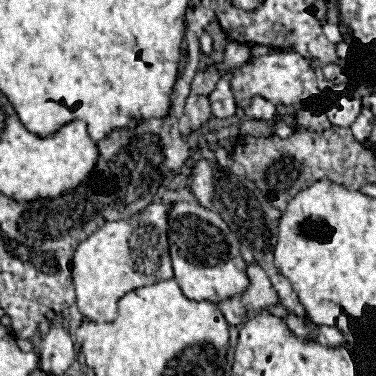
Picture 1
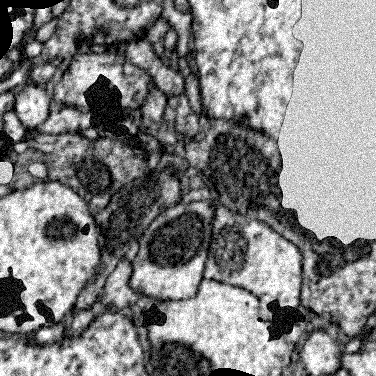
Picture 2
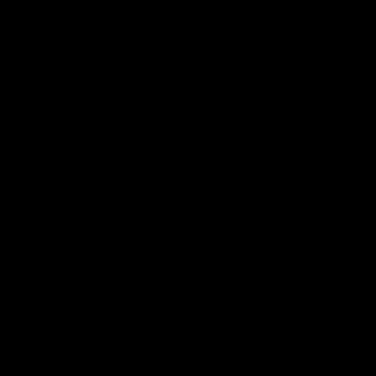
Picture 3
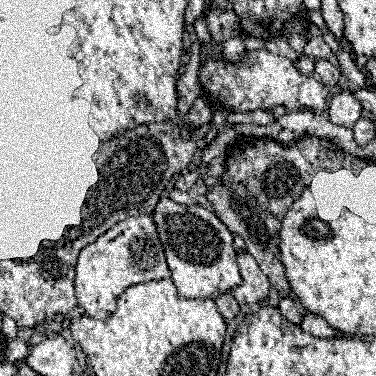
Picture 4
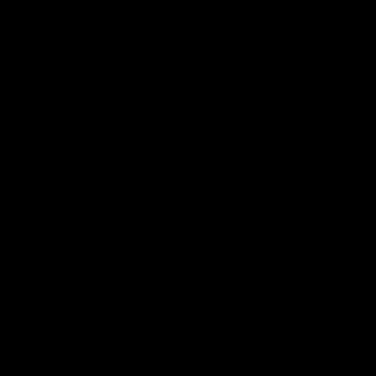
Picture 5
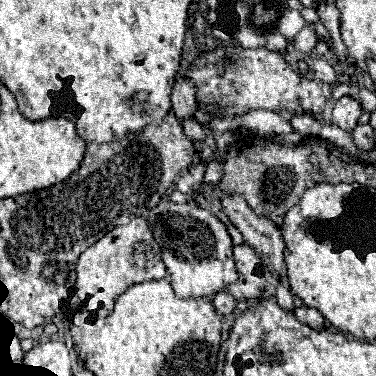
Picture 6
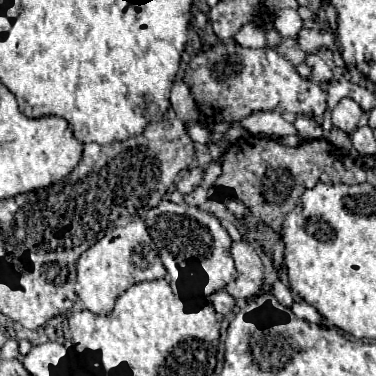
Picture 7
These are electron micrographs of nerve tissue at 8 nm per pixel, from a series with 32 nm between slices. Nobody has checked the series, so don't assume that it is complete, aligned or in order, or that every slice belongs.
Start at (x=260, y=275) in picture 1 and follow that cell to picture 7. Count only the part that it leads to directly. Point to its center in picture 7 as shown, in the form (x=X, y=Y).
(x=249, y=266)

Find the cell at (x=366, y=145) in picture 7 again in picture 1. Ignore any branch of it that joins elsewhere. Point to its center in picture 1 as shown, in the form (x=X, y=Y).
(x=362, y=129)

